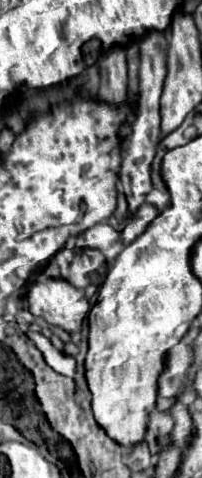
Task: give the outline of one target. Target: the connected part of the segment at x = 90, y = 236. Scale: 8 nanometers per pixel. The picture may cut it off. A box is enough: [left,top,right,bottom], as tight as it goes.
[77,223,119,251]

